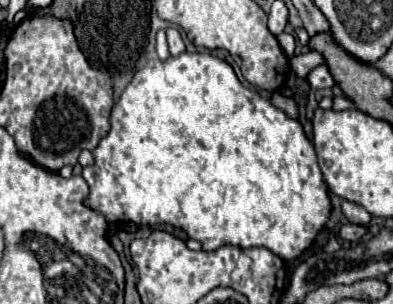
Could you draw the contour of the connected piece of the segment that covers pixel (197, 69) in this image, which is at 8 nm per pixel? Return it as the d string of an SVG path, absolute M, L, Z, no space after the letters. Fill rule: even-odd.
M187 51L183 55L169 57L165 61L153 59L133 75L129 85L121 93L119 101L113 105L109 123L111 123L109 133L99 141L99 147L95 147L93 151L93 157L95 157L93 167L83 167L83 179L89 185L89 195L83 203L89 209L99 211L109 223L119 221L119 223L135 223L135 225L149 225L149 227L173 225L183 229L191 239L201 241L205 251L219 249L221 245L235 245L241 249L265 247L271 253L279 255L283 261L293 261L313 243L313 239L329 219L331 201L327 195L327 185L317 165L315 149L311 141L305 137L301 123L295 119L289 119L283 111L273 107L271 101L259 95L257 91L243 87L233 67L223 59L217 59L209 53L187 53Z

